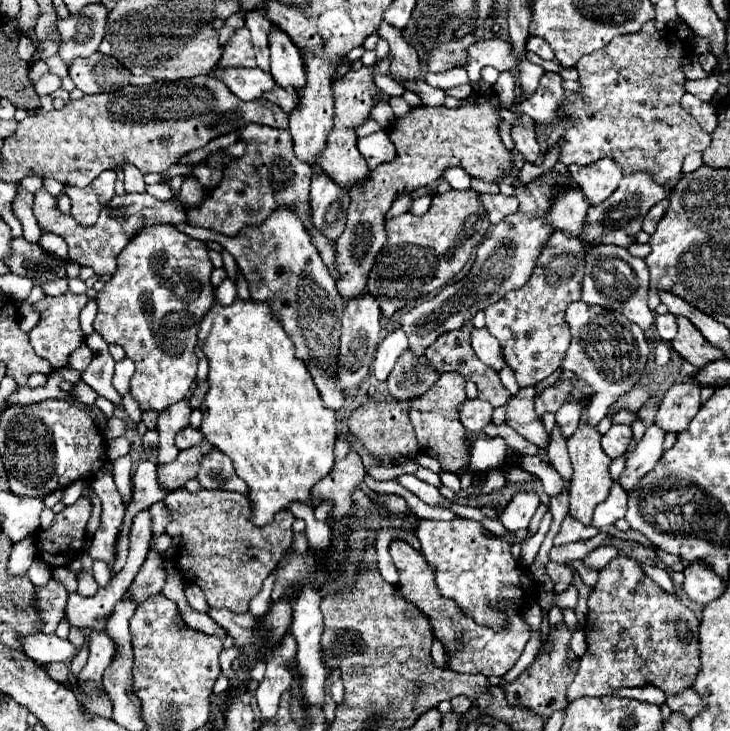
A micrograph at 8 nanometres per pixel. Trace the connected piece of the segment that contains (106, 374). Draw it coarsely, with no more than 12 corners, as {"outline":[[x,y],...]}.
{"outline":[[99,332],[85,336],[93,352],[81,374],[97,394],[115,406],[121,394],[113,388],[115,360]]}

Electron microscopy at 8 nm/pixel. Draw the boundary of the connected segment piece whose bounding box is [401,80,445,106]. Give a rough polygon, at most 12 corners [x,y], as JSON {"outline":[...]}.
{"outline":[[425,80],[401,84],[419,94],[425,106],[439,106],[445,90],[429,86]]}

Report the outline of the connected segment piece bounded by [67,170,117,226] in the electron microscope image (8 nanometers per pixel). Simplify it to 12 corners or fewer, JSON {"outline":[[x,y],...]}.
{"outline":[[113,170],[85,188],[71,186],[71,216],[95,224],[99,210],[115,196]]}

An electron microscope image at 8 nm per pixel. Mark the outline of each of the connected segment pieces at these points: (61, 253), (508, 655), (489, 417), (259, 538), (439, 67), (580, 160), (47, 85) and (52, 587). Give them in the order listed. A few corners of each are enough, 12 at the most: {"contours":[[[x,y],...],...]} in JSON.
{"contours":[[[41,232],[39,246],[67,258],[67,242],[53,232]],[[391,540],[401,594],[431,620],[455,672],[503,676],[531,638],[511,626],[479,626],[441,598],[427,560]],[[465,400],[459,408],[469,432],[483,432],[493,422],[489,402]],[[225,490],[165,500],[173,560],[211,608],[247,612],[295,516]],[[473,34],[437,46],[427,60],[429,72],[467,66]],[[655,22],[583,56],[559,162],[659,184],[711,142]],[[55,74],[45,76],[35,84],[39,94],[51,94],[61,88]],[[51,580],[37,588],[41,632],[53,634],[65,614],[67,590]]]}

